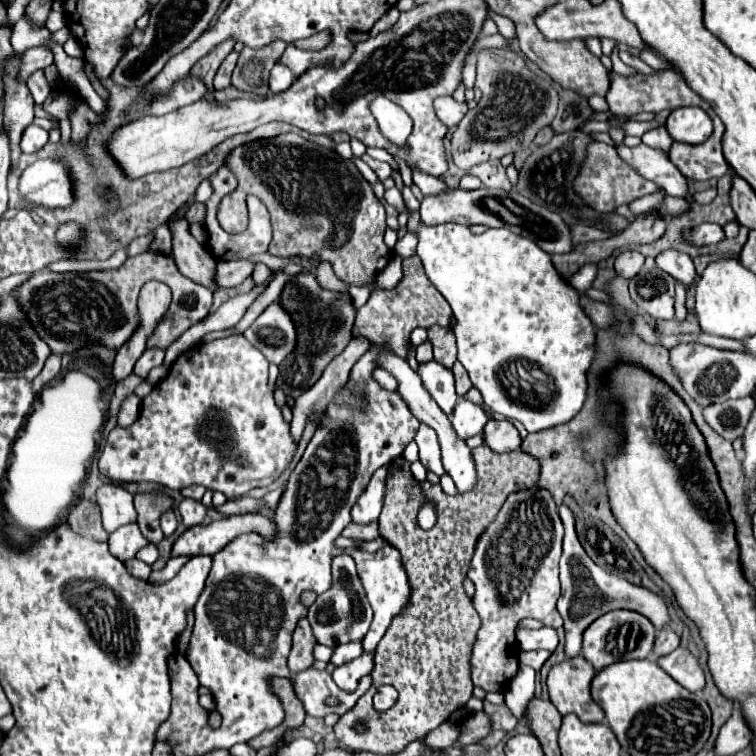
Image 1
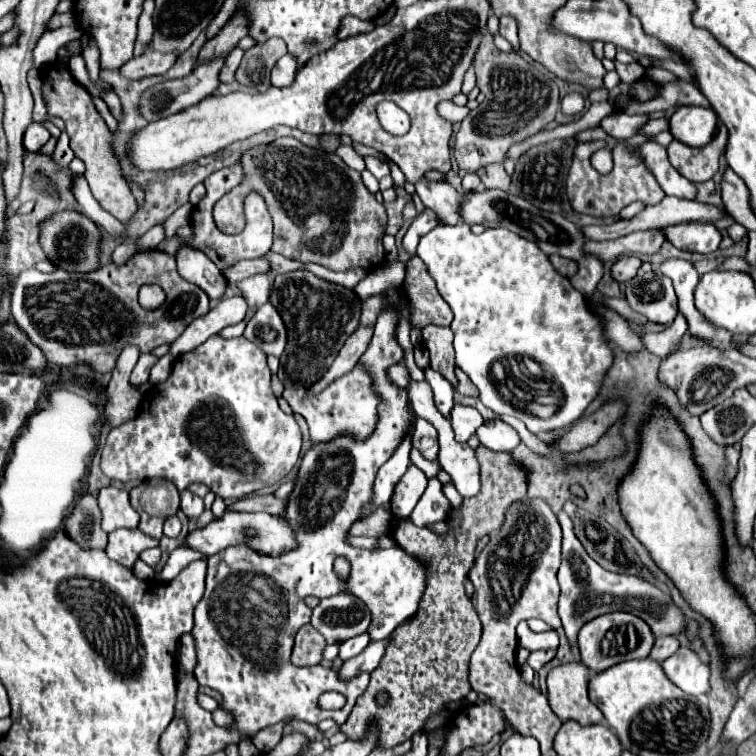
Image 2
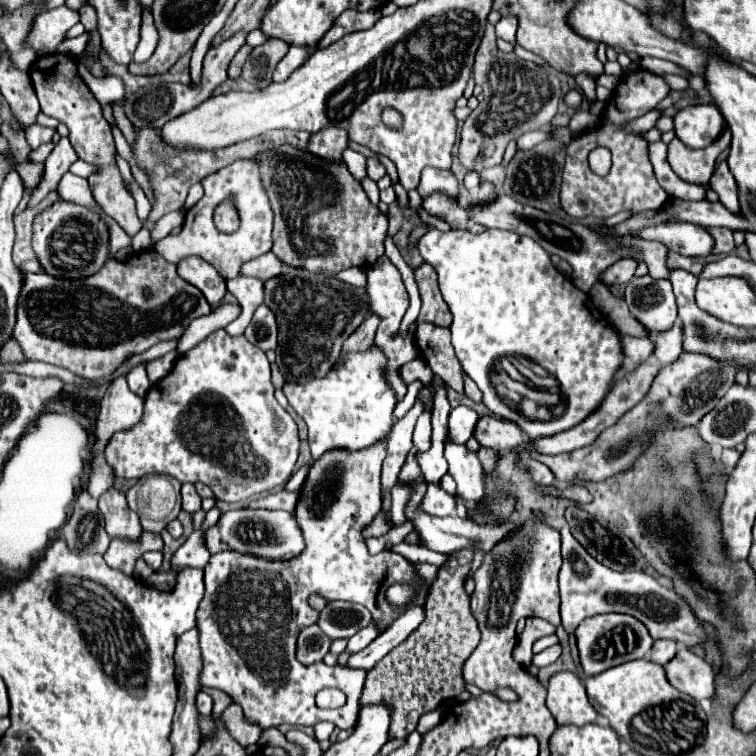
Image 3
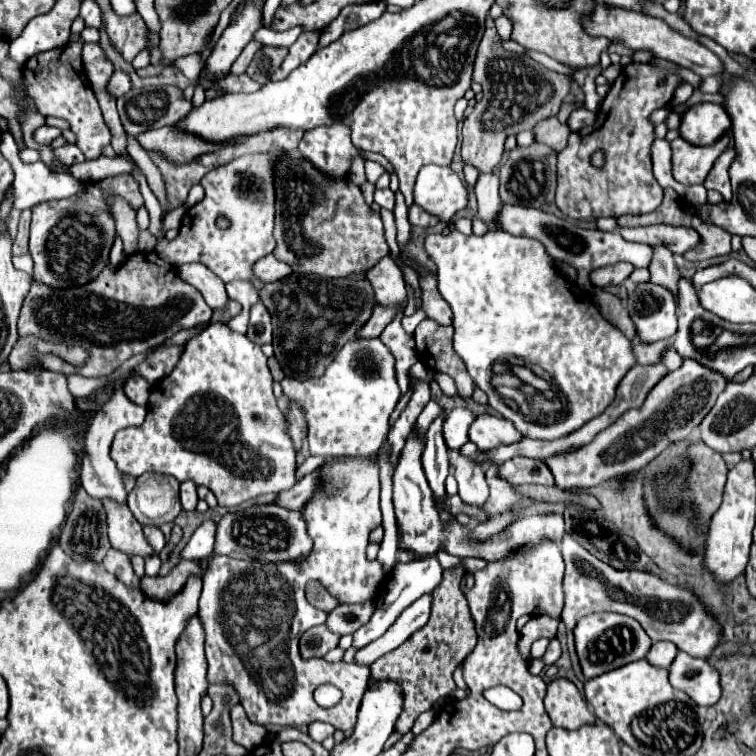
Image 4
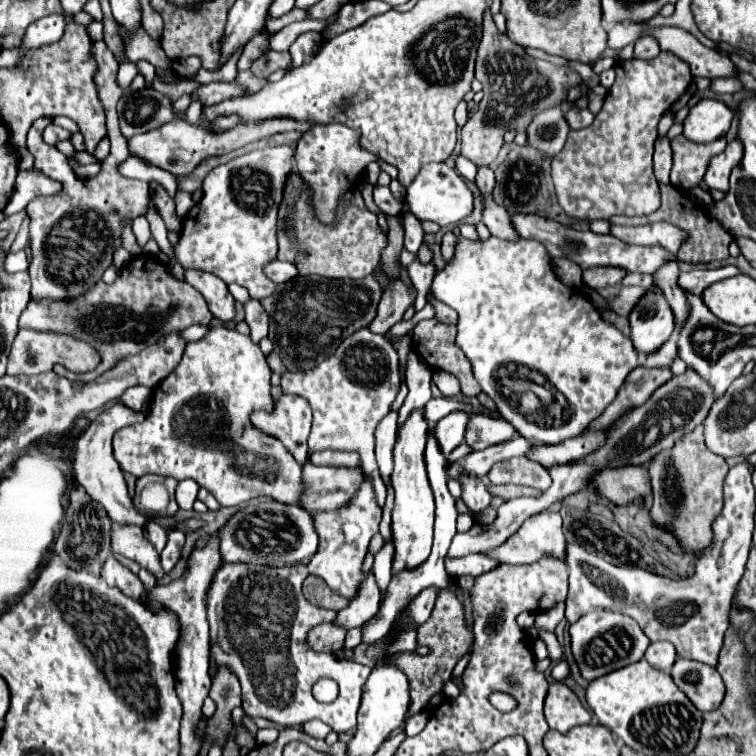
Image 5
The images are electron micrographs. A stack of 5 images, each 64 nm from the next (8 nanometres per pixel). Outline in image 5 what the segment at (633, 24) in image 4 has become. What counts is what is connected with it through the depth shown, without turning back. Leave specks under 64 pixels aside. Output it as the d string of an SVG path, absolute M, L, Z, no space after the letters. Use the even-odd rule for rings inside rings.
M654 28L642 32L642 36L654 36L660 42L662 50L668 50L682 60L688 60L692 74L694 76L704 76L704 78L736 78L738 76L738 66L732 64L732 60L712 48L706 48L700 44L690 32L682 28Z

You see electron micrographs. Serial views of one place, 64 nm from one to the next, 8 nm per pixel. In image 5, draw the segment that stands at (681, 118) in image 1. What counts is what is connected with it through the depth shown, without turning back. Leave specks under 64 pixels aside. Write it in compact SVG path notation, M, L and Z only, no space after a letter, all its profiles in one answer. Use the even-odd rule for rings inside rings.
M700 100L684 120L684 136L694 142L714 142L730 130L732 110L720 100Z

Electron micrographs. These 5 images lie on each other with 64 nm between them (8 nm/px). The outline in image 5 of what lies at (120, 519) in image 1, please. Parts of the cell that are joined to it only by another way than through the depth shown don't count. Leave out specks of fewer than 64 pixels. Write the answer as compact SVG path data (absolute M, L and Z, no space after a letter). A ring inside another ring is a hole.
M114 524L112 526L112 550L138 562L140 568L146 568L156 580L164 576L164 570L160 566L160 554L144 538L142 528L128 528L128 526Z

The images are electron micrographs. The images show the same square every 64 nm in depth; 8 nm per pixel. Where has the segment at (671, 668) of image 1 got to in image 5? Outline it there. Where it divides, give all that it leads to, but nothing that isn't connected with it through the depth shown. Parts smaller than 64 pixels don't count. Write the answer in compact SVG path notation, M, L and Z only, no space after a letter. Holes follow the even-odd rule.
M676 660L672 678L700 712L716 710L724 700L724 682L716 668L694 660Z

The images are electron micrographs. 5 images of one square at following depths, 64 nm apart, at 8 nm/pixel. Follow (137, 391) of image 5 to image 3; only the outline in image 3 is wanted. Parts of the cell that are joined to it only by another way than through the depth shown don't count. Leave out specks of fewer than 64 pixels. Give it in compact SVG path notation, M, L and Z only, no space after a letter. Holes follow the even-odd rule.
M144 364L136 366L136 368L128 374L126 380L128 380L128 388L130 388L130 392L134 392L134 394L140 396L140 398L146 396L148 388L150 388L150 382L148 382L148 376L146 376L146 370L144 370Z

